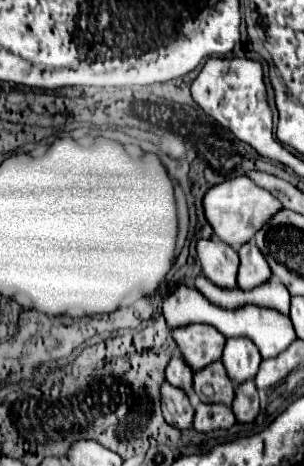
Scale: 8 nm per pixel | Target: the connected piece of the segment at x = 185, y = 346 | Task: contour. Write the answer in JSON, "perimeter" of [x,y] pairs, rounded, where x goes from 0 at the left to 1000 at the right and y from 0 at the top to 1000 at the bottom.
{"perimeter":[[[612,697],[572,706],[572,732],[632,796],[658,796],[730,766],[743,723],[697,697]]]}

